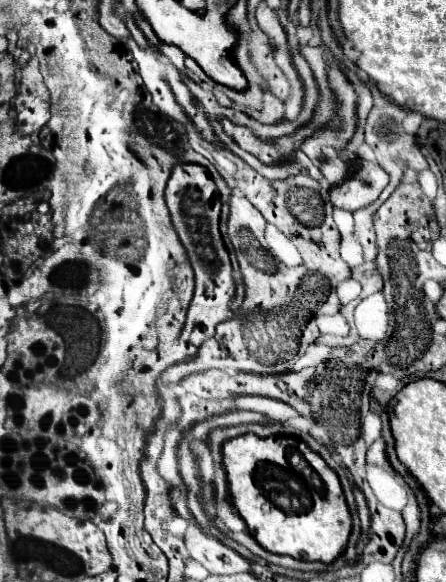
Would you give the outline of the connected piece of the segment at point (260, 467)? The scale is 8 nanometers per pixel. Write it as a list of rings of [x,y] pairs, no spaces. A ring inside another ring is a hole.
[[[248,433],[226,441],[222,447],[222,455],[234,507],[240,511],[240,517],[244,517],[248,529],[256,533],[256,541],[266,551],[290,555],[298,561],[322,563],[332,563],[338,555],[344,553],[352,529],[352,517],[340,487],[340,479],[324,463],[324,459],[318,453],[314,453],[300,437],[278,435],[262,439]]]

